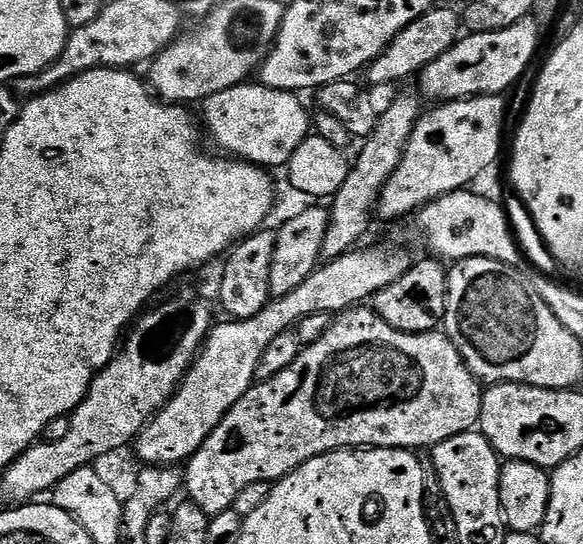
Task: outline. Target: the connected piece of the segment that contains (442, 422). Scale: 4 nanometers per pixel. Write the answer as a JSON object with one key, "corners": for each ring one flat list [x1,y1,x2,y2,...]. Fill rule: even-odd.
{"corners":[[359,306,349,309,335,315,329,330,320,338,316,338,316,342,305,345,296,358,296,362,292,362,292,366,288,370,276,374,276,378,271,380,255,383,254,387,248,390,248,394,244,394,244,398,240,398,240,402,236,402,236,406,232,406,232,410,228,410,228,414,220,422,220,426,216,426,216,430,212,430,212,434,203,442,200,450,196,455,191,456,185,465,185,495,190,495,187,496,189,503,200,506,200,510,204,510,204,514,211,517,221,512,231,511,234,507,234,499,240,494,240,490,244,490,244,486,252,486,256,482,277,482,283,476,287,476,288,473,294,472,304,462,308,462,317,456,323,456,325,452,367,448,433,449,435,444,444,442,461,432,471,431,478,424,480,410,482,409,483,391,483,385,468,370,460,350,456,350,454,343,446,337,445,331,435,330,433,332,421,332,420,334,401,332,392,326,388,326,388,322,384,322,384,318,380,318,374,313,373,307]]}

